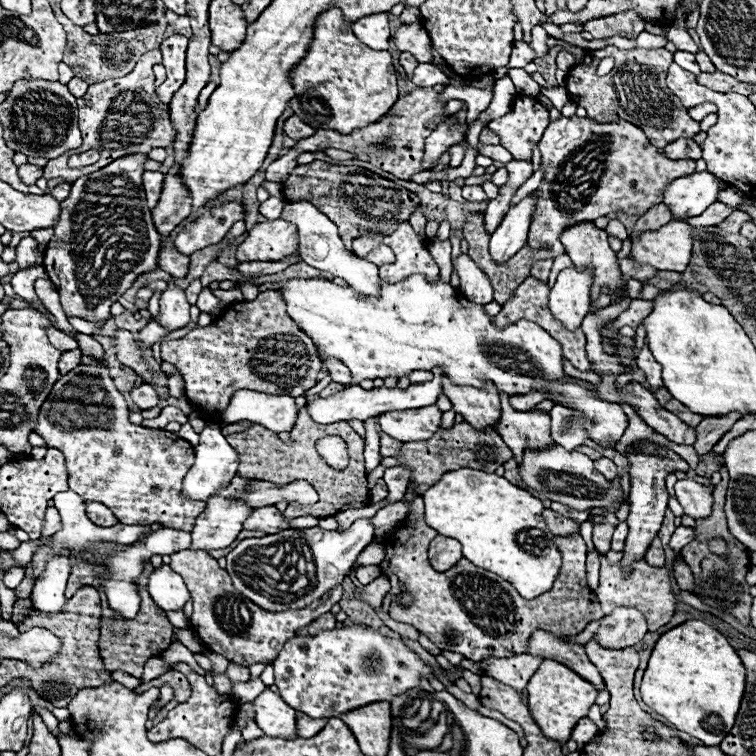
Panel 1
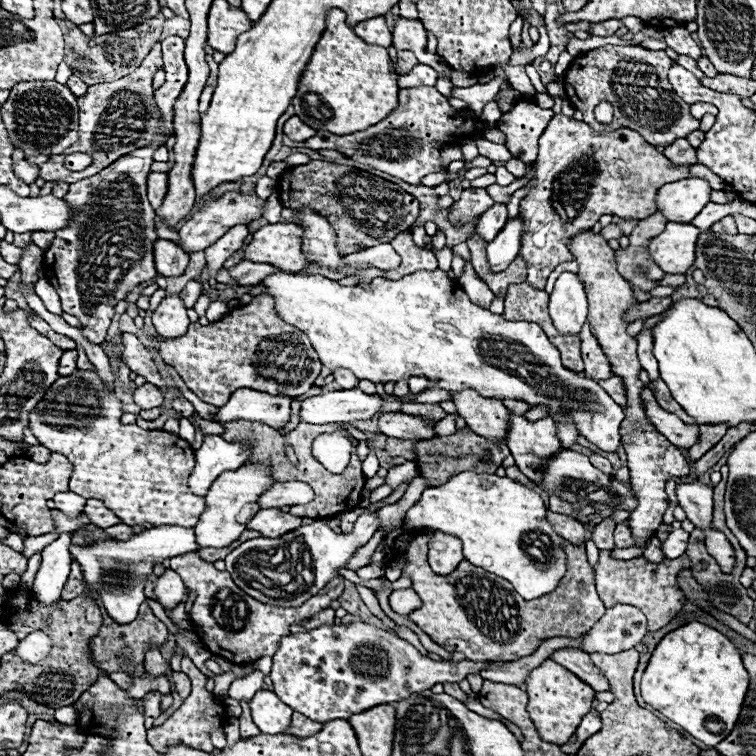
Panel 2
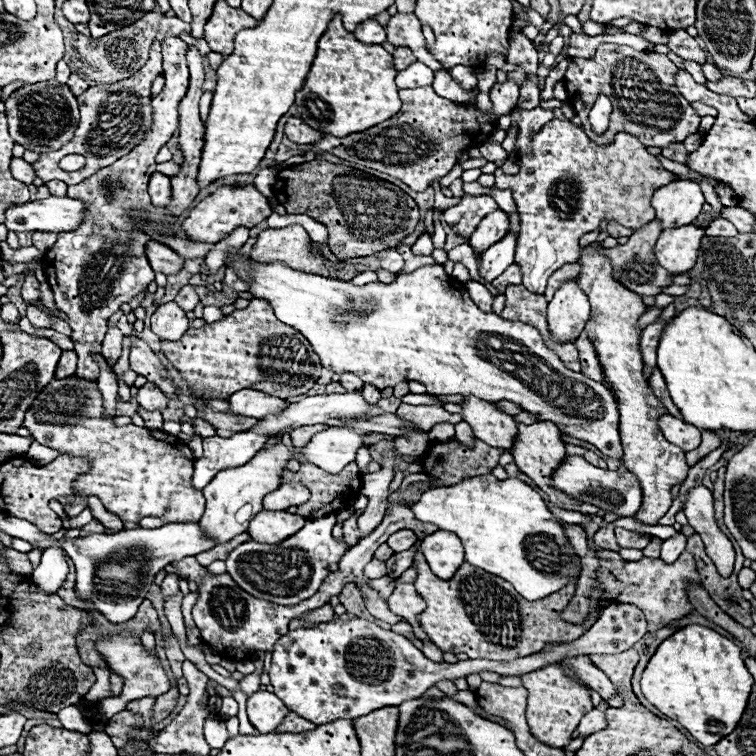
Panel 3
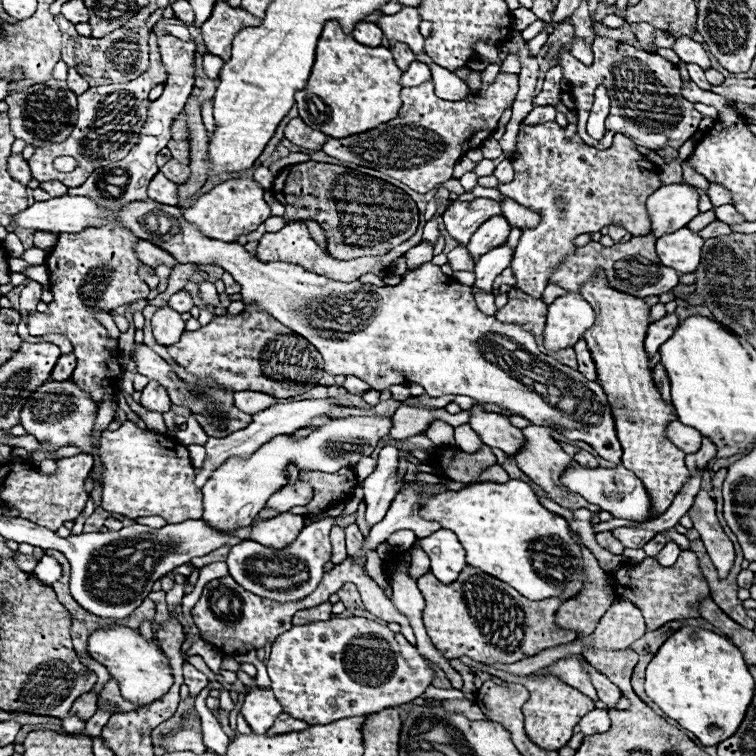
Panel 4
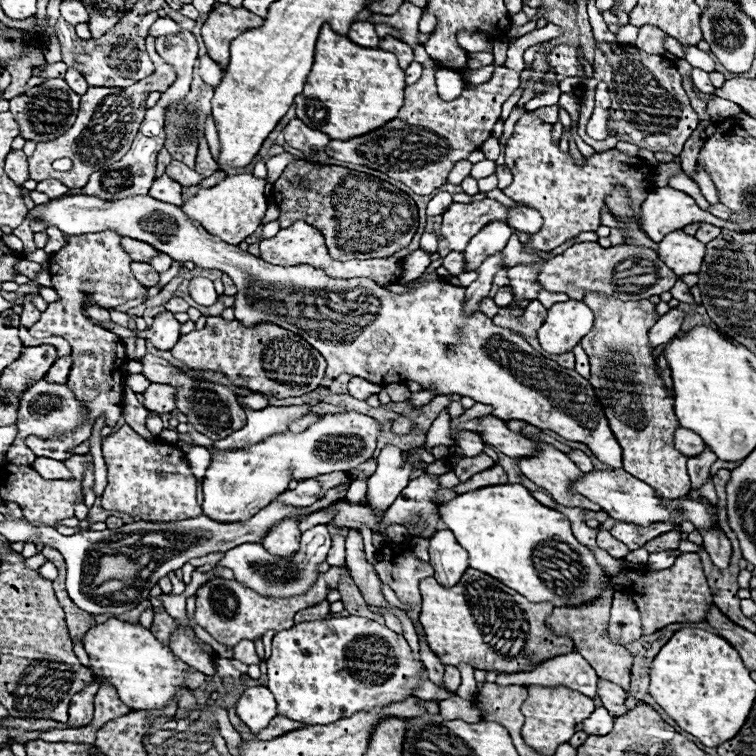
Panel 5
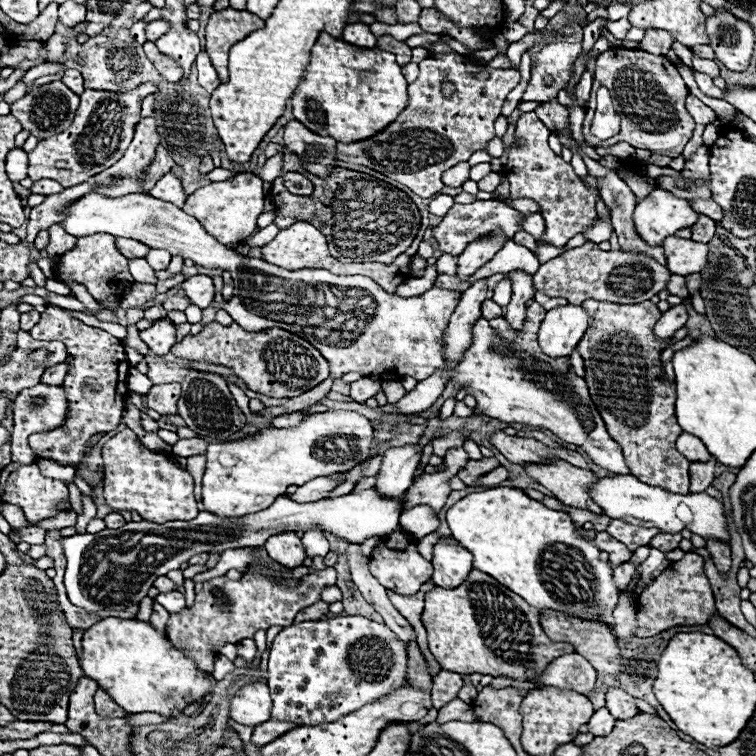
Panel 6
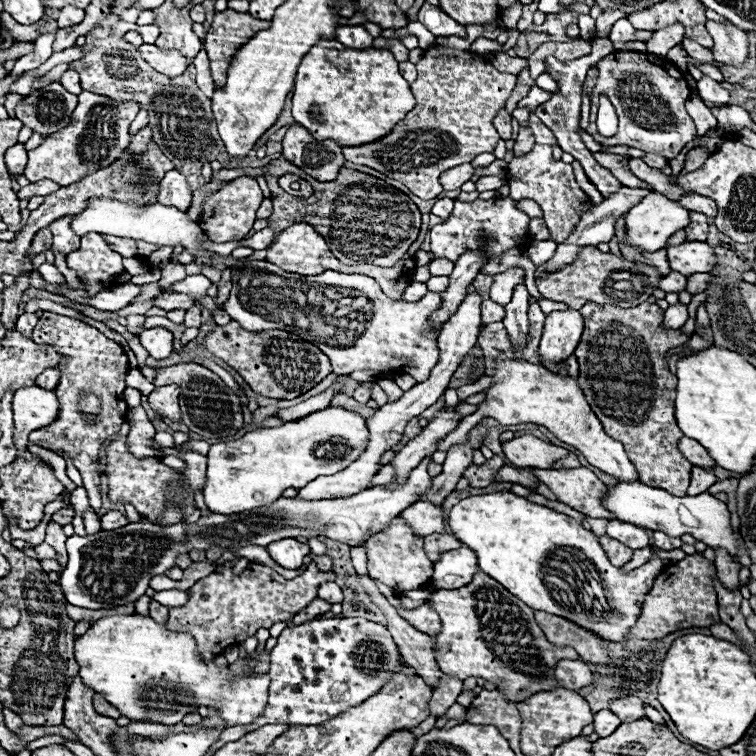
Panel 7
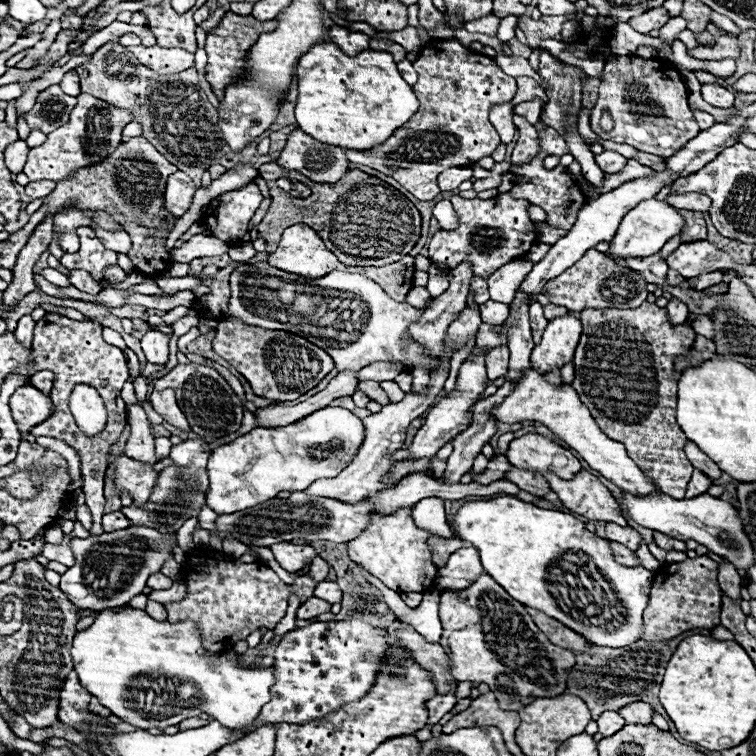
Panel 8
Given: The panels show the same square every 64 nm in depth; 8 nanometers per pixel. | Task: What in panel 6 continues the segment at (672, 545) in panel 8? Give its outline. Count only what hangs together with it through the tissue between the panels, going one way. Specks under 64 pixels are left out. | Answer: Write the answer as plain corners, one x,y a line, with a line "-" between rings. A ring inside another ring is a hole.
660,532
658,536
654,536
654,540
652,540
648,546
650,546
650,548
658,548
658,550
662,550
662,552
670,552
670,550
678,548
680,540
682,540
680,534
664,534
664,532

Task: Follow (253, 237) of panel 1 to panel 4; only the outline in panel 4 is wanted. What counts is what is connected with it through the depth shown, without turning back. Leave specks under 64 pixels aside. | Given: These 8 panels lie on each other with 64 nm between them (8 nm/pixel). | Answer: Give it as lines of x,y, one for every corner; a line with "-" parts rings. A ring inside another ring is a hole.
292,222
288,226
284,226
278,232
266,232
260,238
260,244
256,248
256,258
262,262
274,262
274,260
282,260
282,262
290,262
290,264
298,264
310,272
318,272
326,278
332,280
342,280
342,282
354,282
358,280
362,274
376,274
376,276
384,276
390,272
390,254
384,256
362,256
362,258
354,258
354,260
336,260
330,258
310,236
308,228
302,222

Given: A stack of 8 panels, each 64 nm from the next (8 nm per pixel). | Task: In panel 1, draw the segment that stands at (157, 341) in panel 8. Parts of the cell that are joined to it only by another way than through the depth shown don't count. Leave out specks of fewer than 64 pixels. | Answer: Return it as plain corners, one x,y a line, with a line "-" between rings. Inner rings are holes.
172,280
168,282
168,288
160,296
160,316
158,322
172,330
184,328
190,322
190,304
186,300
184,288
174,284

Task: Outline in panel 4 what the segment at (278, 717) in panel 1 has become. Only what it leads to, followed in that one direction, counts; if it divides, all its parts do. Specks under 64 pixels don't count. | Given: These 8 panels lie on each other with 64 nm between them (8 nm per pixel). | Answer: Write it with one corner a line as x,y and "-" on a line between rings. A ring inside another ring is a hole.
256,688
246,694
246,700
244,700
240,712
244,714
246,722
250,724
250,728
256,734
266,734
284,710
282,710
280,702
276,700
276,696
272,694
272,690

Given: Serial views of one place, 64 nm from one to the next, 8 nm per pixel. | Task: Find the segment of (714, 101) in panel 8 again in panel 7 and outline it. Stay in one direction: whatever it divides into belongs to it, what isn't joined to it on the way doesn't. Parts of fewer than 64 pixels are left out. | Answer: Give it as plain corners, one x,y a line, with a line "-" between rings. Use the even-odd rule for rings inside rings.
702,76
698,80
698,94
704,98
704,100
710,100
710,102
716,102
716,104
730,104
730,92
724,90
716,80
708,78
708,76

